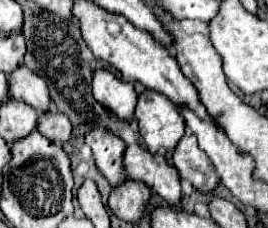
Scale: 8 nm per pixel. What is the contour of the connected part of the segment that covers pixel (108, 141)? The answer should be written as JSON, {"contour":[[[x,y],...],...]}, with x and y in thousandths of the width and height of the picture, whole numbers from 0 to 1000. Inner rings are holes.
{"contour":[[[347,566],[317,592],[317,627],[347,654],[354,680],[354,715],[369,732],[369,750],[392,768],[392,785],[437,820],[451,811],[474,768],[466,768],[466,732],[459,732],[459,689],[466,689],[466,618],[437,592],[422,592],[399,566]]]}

